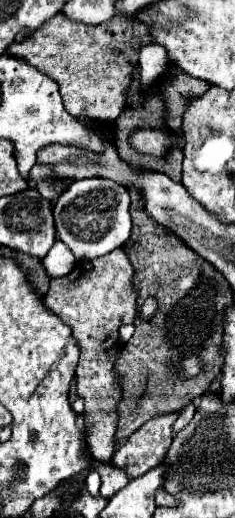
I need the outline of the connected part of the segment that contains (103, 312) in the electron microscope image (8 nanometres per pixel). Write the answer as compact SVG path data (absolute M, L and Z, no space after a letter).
M122 249L92 261L78 261L72 273L50 281L50 291L44 297L46 307L58 315L70 329L80 347L80 361L76 369L76 389L84 397L85 441L92 456L100 462L110 462L115 450L116 403L120 397L120 383L116 381L114 363L106 355L108 347L118 347L118 327L134 321L136 293L132 291L134 269Z

